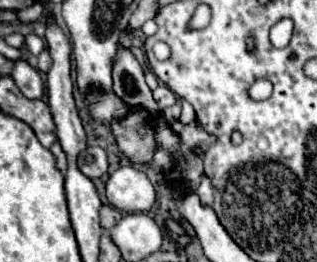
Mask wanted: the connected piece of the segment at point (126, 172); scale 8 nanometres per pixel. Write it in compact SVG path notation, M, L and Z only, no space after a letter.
M120 166L106 182L108 202L126 212L148 212L156 202L156 190L148 176L134 166Z

